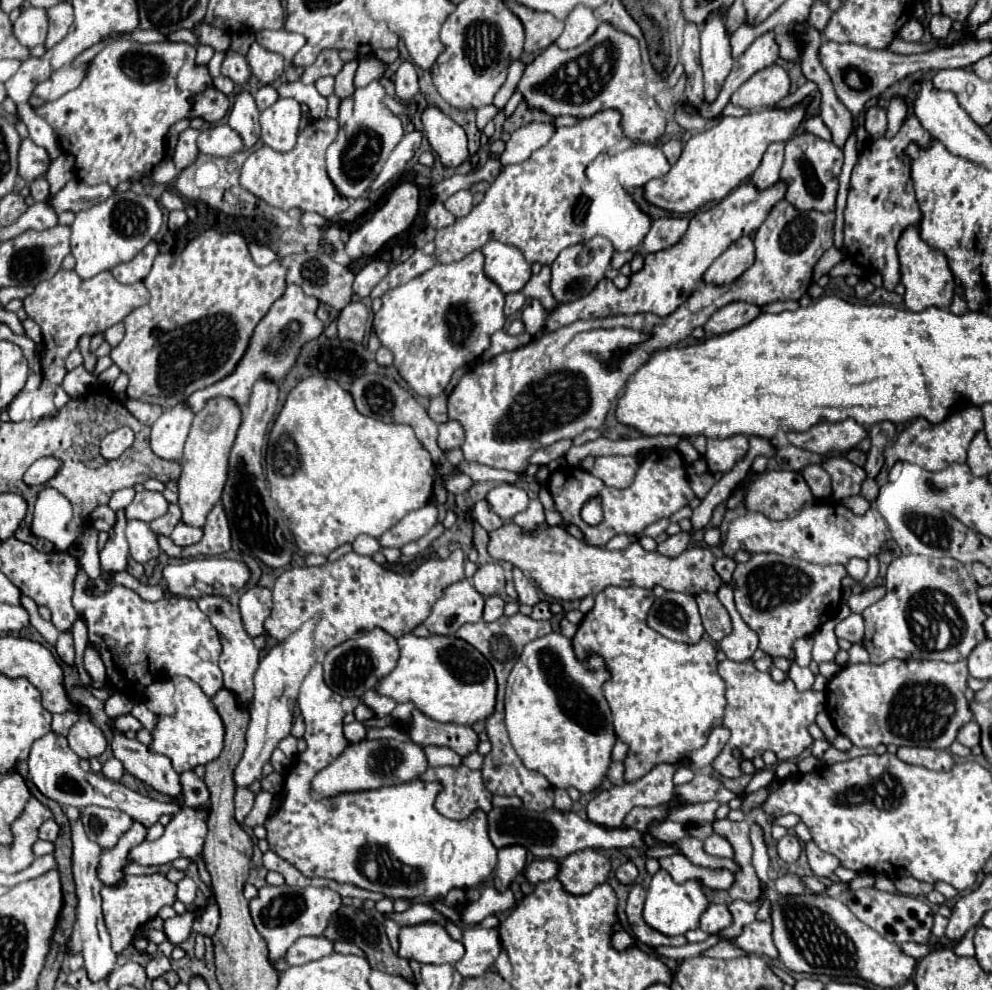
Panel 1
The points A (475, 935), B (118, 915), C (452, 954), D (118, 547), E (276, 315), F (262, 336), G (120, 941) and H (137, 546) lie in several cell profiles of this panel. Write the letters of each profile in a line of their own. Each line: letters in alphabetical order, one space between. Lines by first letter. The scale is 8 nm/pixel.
A
B G
C
D
E F
H

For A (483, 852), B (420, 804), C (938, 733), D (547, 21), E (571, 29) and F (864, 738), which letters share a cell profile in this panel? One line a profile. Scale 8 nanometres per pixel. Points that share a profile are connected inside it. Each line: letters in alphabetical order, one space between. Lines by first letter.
A B
C F
D
E

